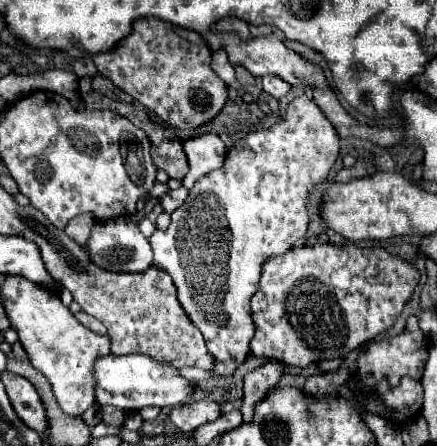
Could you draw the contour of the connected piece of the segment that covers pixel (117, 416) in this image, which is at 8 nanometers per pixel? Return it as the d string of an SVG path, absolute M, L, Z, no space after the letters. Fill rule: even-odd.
M113 406L102 408L102 421L112 426L121 426L124 423L125 412Z

